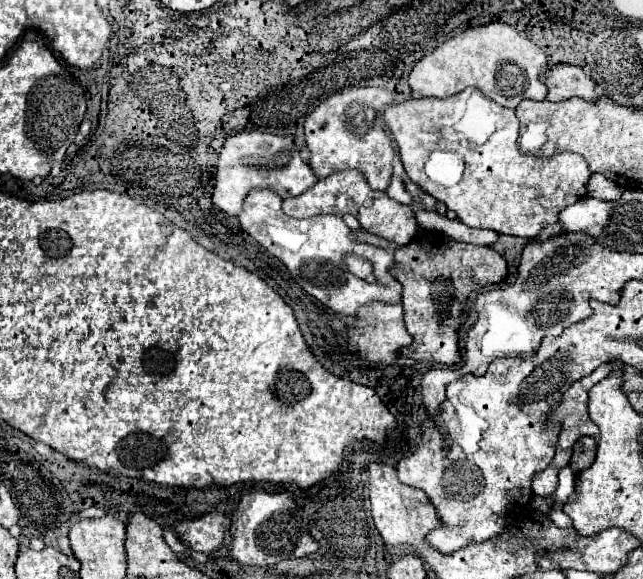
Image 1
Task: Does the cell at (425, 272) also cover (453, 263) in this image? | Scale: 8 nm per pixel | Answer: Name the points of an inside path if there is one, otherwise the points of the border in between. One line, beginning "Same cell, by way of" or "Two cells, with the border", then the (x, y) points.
Same cell, by way of (438, 263)

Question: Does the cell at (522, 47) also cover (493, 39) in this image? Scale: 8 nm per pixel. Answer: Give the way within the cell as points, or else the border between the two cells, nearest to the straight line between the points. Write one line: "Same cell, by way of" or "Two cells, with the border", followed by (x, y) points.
Same cell, by way of (508, 44)

